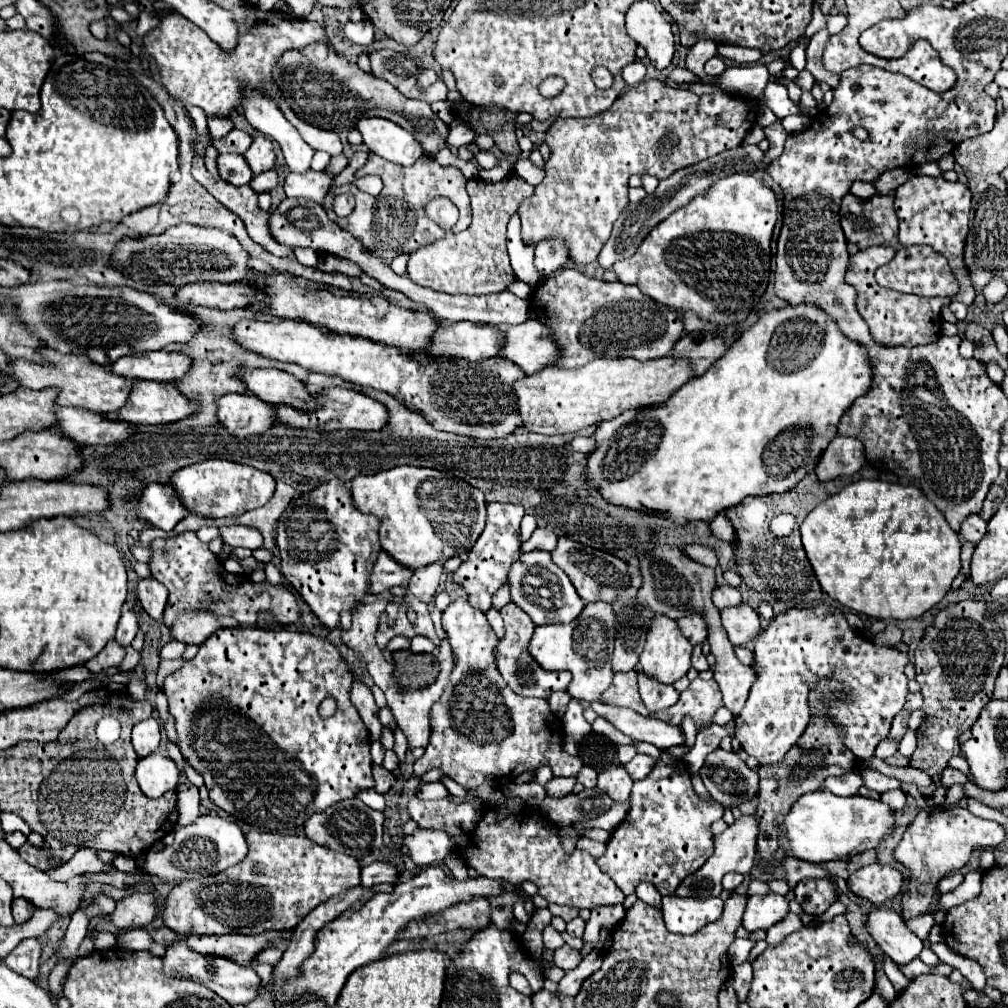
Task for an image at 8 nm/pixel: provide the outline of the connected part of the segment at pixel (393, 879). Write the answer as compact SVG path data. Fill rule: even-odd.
M374 861L362 869L362 885L364 887L372 887L372 885L378 885L382 881L388 881L394 885L398 883L398 869L392 863Z

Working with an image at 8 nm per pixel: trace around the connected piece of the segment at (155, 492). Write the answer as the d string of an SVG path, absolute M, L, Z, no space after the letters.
M150 483L142 491L138 505L138 517L164 531L172 531L178 525L178 521L182 521L188 513L178 493L172 487L170 489L168 487L170 485Z

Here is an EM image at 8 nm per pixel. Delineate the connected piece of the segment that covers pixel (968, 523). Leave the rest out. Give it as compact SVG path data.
M968 515L962 525L960 525L960 531L958 531L966 541L972 541L972 543L978 543L984 533L986 533L986 521L980 517L980 515Z

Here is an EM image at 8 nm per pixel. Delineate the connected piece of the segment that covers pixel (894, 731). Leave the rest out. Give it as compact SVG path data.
M902 711L902 713L898 713L898 715L894 717L892 727L890 727L890 733L888 733L888 739L892 739L892 741L900 741L900 739L904 737L908 717L910 717L910 713L904 713L904 711Z

